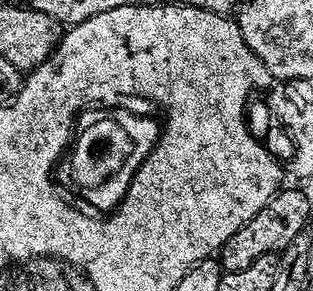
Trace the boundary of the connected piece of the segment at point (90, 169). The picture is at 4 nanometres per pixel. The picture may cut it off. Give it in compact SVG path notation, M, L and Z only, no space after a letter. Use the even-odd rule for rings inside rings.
M112 96L112 100L84 100L72 116L68 116L68 128L64 128L64 144L60 144L60 152L52 156L52 164L48 164L49 188L52 188L52 196L68 208L68 212L78 210L86 213L95 220L101 219L102 214L107 213L108 195L111 192L122 194L132 192L132 184L136 184L136 176L144 172L144 164L156 156L152 149L153 143L164 144L164 139L159 135L162 130L168 129L168 108L160 104L160 100L152 100L152 96Z

